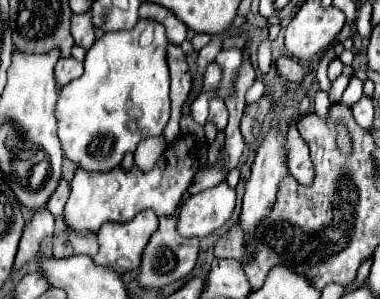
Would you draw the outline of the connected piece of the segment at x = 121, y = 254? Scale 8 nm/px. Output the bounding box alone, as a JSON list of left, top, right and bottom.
[94,209,158,273]

